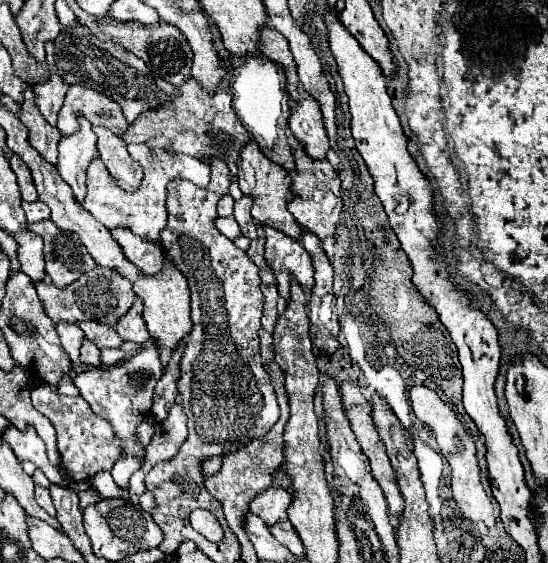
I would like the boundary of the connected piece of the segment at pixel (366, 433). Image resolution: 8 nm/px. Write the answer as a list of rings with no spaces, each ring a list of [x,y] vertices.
[[[344,381],[344,383],[340,385],[340,393],[342,393],[342,405],[344,405],[346,415],[348,415],[348,419],[350,419],[350,427],[352,427],[352,431],[354,431],[354,435],[356,435],[356,439],[358,439],[358,443],[360,443],[364,455],[366,455],[368,461],[370,461],[374,479],[378,481],[378,485],[380,485],[382,491],[384,491],[384,497],[386,497],[386,503],[388,503],[390,517],[392,517],[394,521],[398,521],[398,519],[402,517],[402,509],[404,509],[404,497],[402,497],[402,493],[400,493],[400,487],[398,487],[394,469],[392,469],[392,465],[390,465],[390,461],[388,461],[386,445],[384,445],[384,441],[380,439],[378,429],[376,429],[376,425],[374,425],[374,421],[372,421],[370,403],[368,403],[366,397],[360,393],[360,387],[358,387],[356,383],[352,383],[352,381]]]

